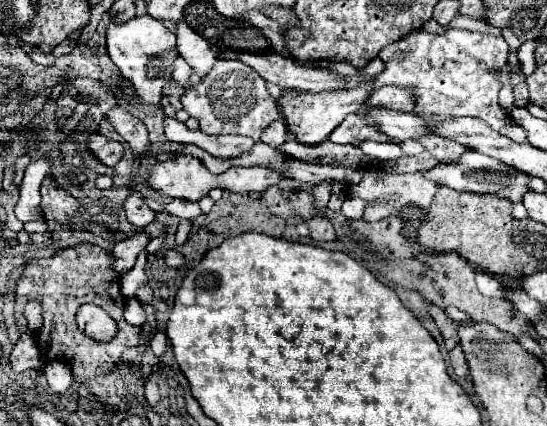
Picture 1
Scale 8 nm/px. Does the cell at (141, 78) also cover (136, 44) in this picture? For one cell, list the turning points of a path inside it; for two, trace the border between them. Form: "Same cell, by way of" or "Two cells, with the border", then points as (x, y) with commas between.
Same cell, by way of (135, 61)

